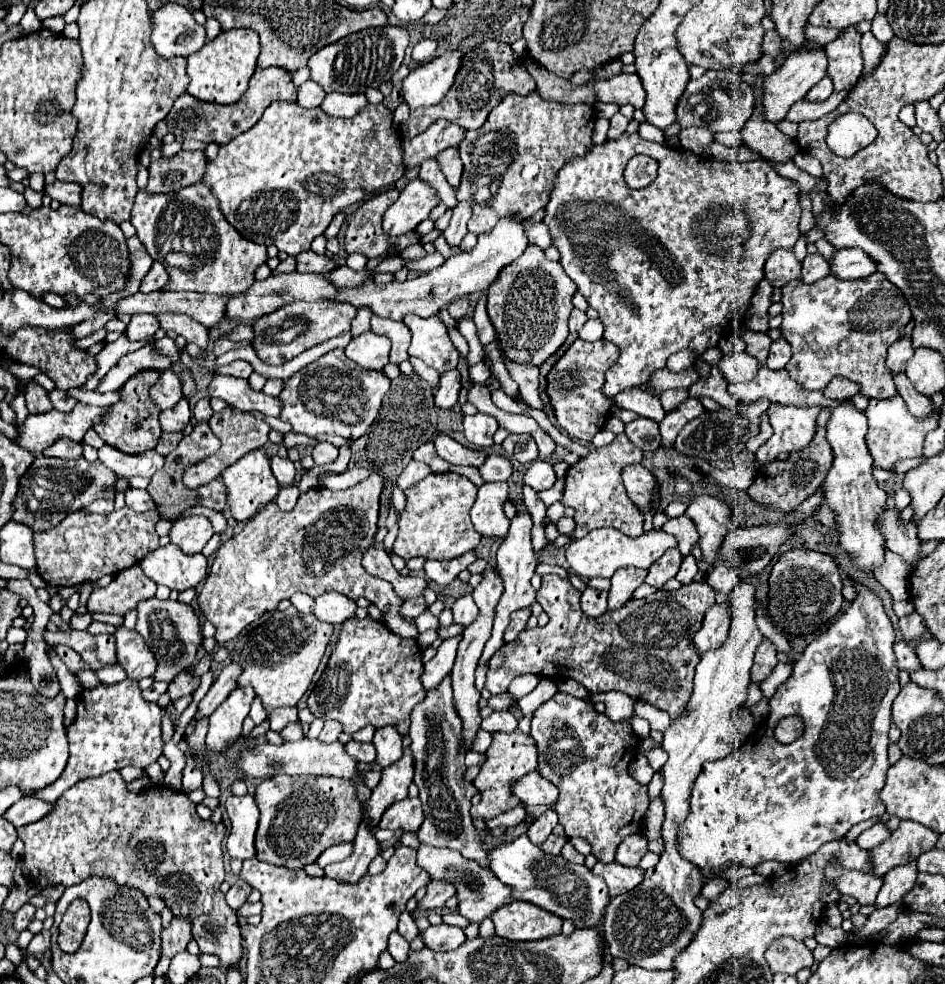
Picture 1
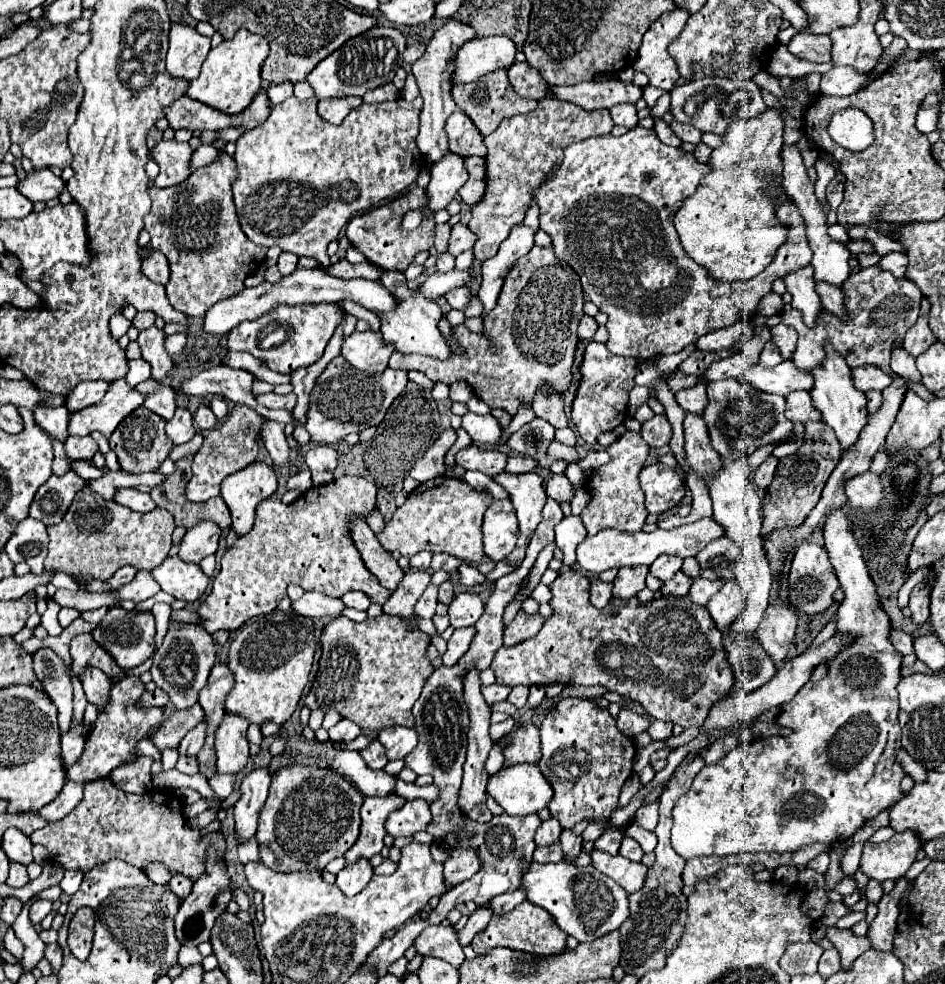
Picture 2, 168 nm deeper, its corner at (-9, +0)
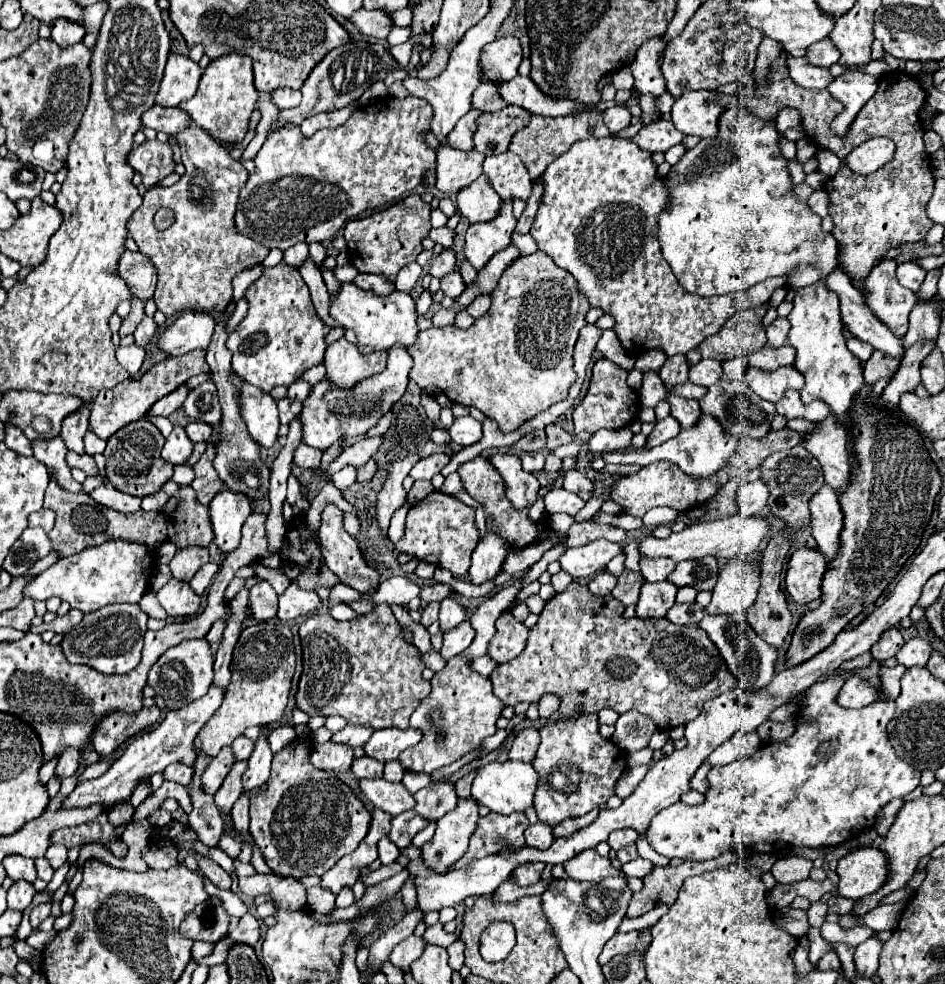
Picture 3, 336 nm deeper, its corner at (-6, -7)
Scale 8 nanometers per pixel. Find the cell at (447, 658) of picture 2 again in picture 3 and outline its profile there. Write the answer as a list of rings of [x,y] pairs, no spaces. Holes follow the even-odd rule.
[[[469,622],[459,624],[455,630],[443,634],[443,648],[441,648],[441,656],[445,660],[451,660],[453,656],[457,656],[459,652],[463,652],[471,642],[473,642],[473,628]]]

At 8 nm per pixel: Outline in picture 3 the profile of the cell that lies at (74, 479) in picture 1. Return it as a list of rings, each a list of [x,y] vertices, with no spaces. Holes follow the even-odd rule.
[[[41,508],[29,516],[29,526],[39,526],[45,532],[49,532],[53,528],[53,524],[55,524],[55,512],[53,510]]]

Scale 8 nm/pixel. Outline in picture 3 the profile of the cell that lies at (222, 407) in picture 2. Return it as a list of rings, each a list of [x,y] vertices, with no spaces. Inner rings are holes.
[[[211,380],[199,384],[187,396],[183,410],[193,420],[201,420],[209,426],[217,426],[221,420],[221,408],[219,408],[219,396],[215,384],[211,384]]]

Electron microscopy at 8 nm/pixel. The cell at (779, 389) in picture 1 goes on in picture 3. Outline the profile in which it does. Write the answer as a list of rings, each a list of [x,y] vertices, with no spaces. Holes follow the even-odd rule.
[[[783,366],[775,372],[749,368],[745,374],[745,382],[749,384],[749,388],[755,394],[759,394],[763,400],[769,400],[773,404],[783,398],[785,390],[789,390],[789,388],[801,390],[805,384],[803,376],[793,366]]]

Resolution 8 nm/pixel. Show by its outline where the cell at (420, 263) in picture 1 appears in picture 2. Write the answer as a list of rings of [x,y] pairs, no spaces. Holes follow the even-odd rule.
[[[382,273],[382,285],[394,293],[396,297],[396,309],[392,311],[384,311],[384,313],[376,313],[380,317],[380,333],[382,333],[382,341],[386,345],[394,345],[396,351],[400,353],[422,353],[422,355],[430,355],[430,357],[438,357],[444,359],[450,355],[450,347],[446,345],[442,333],[438,331],[438,321],[442,317],[440,307],[426,299],[424,295],[418,295],[414,291],[408,289],[406,285],[406,277],[404,273]]]

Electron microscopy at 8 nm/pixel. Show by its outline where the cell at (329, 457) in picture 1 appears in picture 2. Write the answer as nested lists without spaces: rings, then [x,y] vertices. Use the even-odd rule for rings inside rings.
[[[312,445],[306,453],[306,465],[312,471],[312,483],[328,485],[336,469],[336,451],[330,445]]]

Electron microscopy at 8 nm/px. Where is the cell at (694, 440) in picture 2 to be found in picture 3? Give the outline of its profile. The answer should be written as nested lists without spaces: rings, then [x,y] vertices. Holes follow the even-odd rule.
[[[667,396],[667,402],[671,404],[671,416],[681,424],[681,428],[691,428],[699,422],[699,402],[679,396]]]

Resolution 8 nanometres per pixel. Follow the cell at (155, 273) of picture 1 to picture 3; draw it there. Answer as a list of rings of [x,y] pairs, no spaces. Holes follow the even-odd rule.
[[[129,252],[119,260],[119,274],[123,280],[127,280],[131,292],[139,296],[141,300],[149,300],[155,292],[155,266],[151,264],[149,256],[143,256],[141,252]]]

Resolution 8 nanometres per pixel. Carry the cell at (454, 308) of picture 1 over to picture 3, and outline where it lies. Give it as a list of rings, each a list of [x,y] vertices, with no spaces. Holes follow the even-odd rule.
[[[457,270],[443,276],[443,280],[441,280],[441,290],[451,300],[457,300],[463,294],[463,288],[465,288],[465,282],[463,282],[463,278],[461,278],[461,274]]]

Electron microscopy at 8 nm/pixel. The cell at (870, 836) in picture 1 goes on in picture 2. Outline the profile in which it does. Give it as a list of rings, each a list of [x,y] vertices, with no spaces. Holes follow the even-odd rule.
[[[856,843],[856,845],[846,849],[846,853],[844,853],[842,861],[840,861],[842,873],[846,873],[846,875],[854,875],[856,873],[856,869],[858,869],[858,853],[862,851],[862,847],[864,847],[864,843]]]

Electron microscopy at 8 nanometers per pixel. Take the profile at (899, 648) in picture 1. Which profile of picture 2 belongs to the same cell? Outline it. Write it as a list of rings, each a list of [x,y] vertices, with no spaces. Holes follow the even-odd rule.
[[[892,629],[892,631],[890,631],[890,641],[892,641],[894,649],[896,649],[898,653],[902,653],[902,655],[914,651],[914,649],[912,649],[912,637],[910,637],[908,633],[904,633],[904,631]]]

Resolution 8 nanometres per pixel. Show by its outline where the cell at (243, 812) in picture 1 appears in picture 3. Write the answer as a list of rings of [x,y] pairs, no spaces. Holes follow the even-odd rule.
[[[263,730],[261,738],[255,744],[257,744],[255,752],[247,760],[249,768],[243,774],[243,788],[245,790],[253,790],[255,786],[261,786],[261,784],[265,784],[269,780],[273,752],[269,750],[269,744],[267,744],[267,730]]]

